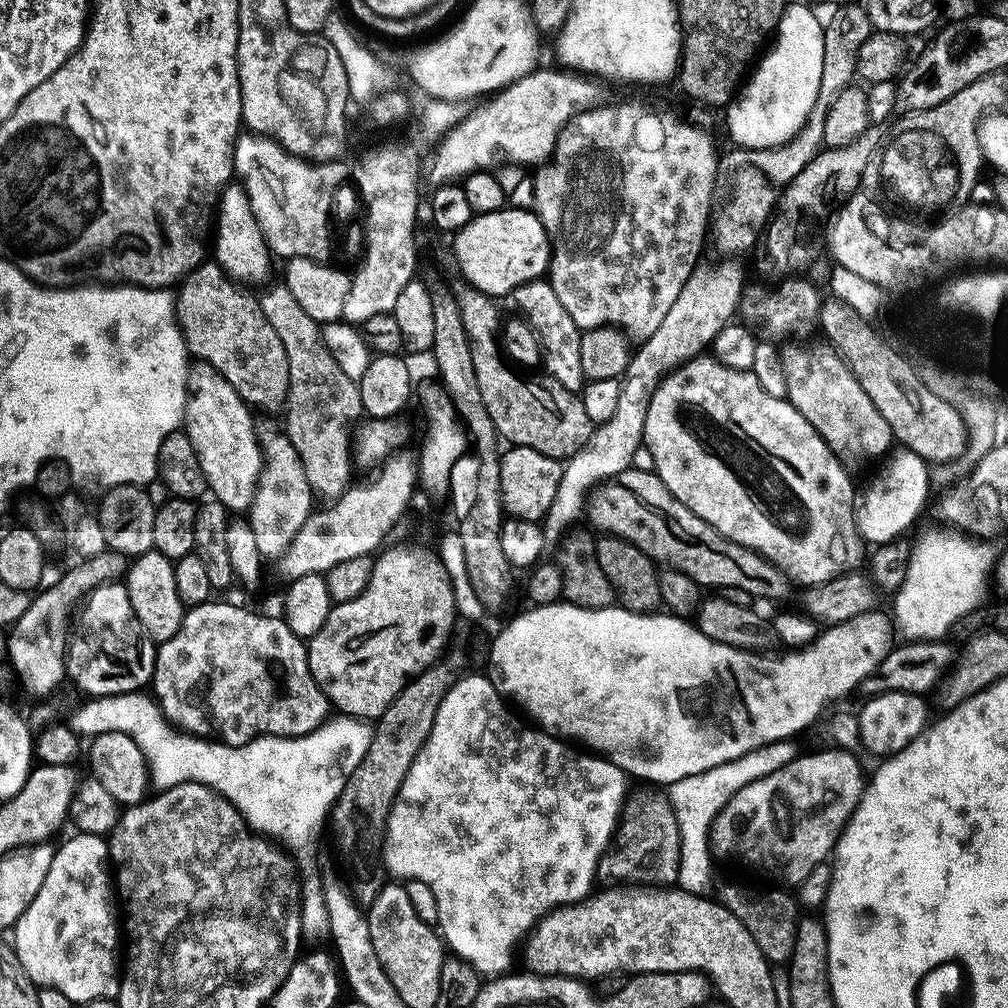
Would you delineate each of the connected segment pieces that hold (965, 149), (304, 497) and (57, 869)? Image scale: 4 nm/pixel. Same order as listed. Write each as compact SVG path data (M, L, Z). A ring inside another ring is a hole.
M983 78L976 80L974 83L962 88L946 101L942 102L931 110L912 111L899 115L894 125L893 132L896 133L911 133L914 130L929 131L937 129L938 120L950 126L950 146L952 148L951 155L956 162L956 169L961 179L974 180L977 179L982 166L984 167L985 155L981 150L981 144L977 140L976 127L979 124L980 117L988 111L999 107L1002 100L1002 90L994 82L993 79Z
M261 427L258 432L262 463L260 479L256 485L256 493L252 495L252 506L246 519L254 530L254 539L258 541L261 554L287 551L290 542L305 530L304 523L309 523L313 515L312 496L314 490L308 484L306 474L302 470L302 462L298 458L298 450L292 445L287 431L276 428Z
M75 835L61 848L57 847L53 851L50 870L46 874L46 882L42 882L42 890L38 890L34 902L30 902L28 909L14 925L14 947L16 957L22 962L33 984L40 988L62 990L62 994L66 994L73 1005L79 1006L82 1002L119 997L121 973L118 971L118 956L116 960L118 916L112 913L114 892L110 887L109 841L104 836Z

